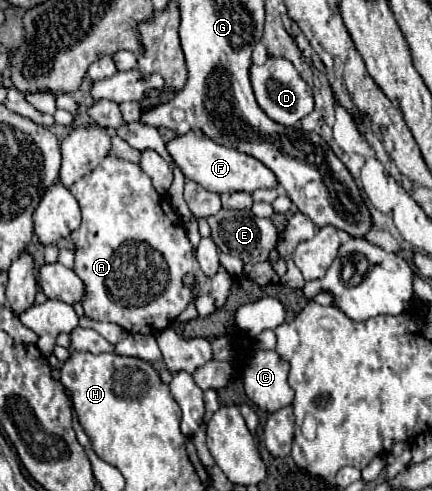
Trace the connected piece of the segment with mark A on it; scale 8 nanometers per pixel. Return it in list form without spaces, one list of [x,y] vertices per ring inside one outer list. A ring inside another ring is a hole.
[[[107,156],[89,176],[83,176],[79,182],[73,184],[73,196],[81,206],[83,222],[81,228],[75,230],[69,238],[77,246],[75,274],[85,284],[85,296],[81,304],[89,318],[97,322],[113,322],[127,332],[147,334],[153,330],[163,330],[171,326],[173,320],[177,320],[177,316],[193,298],[193,290],[183,286],[181,282],[181,278],[189,272],[197,276],[197,292],[211,292],[219,308],[225,304],[231,288],[231,276],[227,272],[219,272],[217,276],[207,278],[199,270],[187,232],[181,226],[169,198],[157,194],[151,178],[147,178],[137,164]]]

